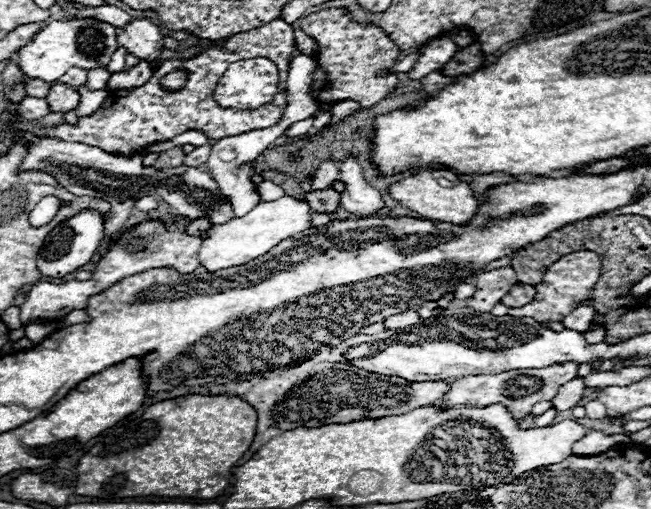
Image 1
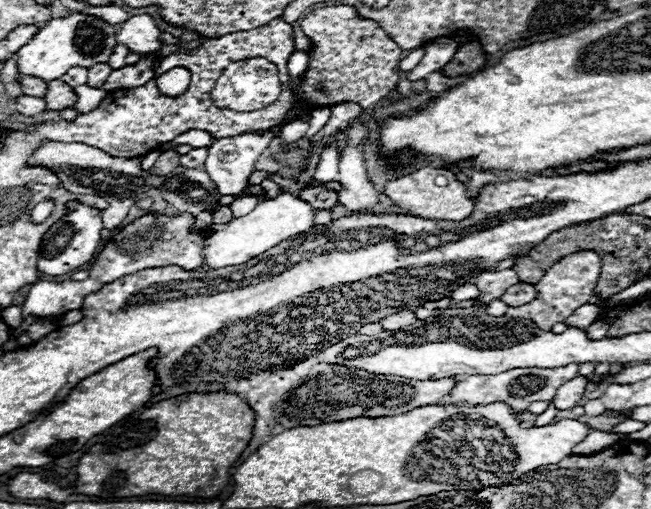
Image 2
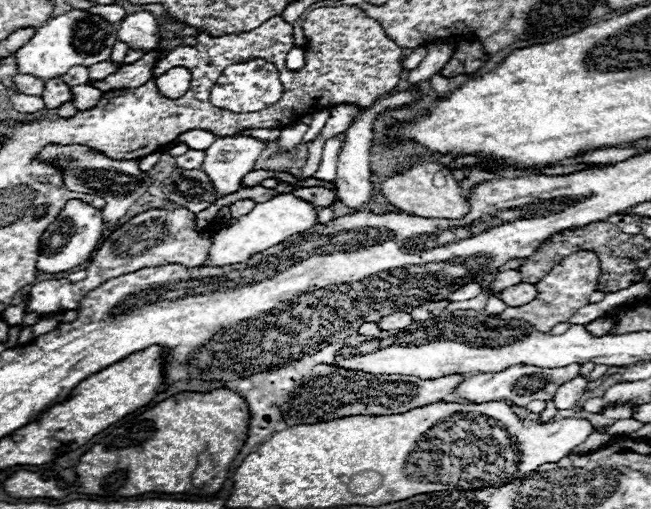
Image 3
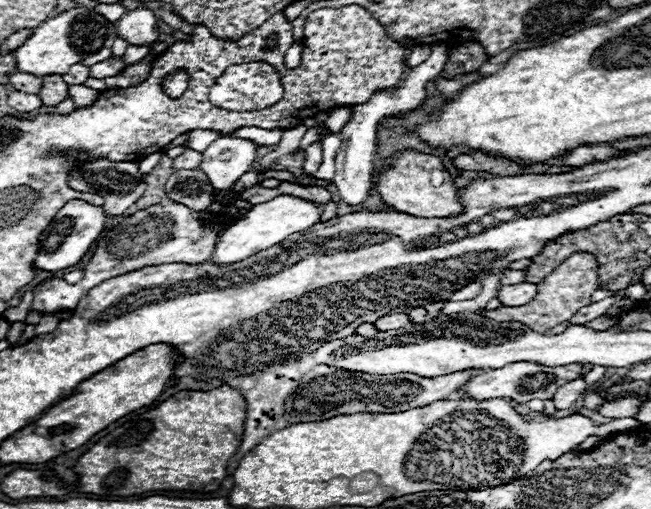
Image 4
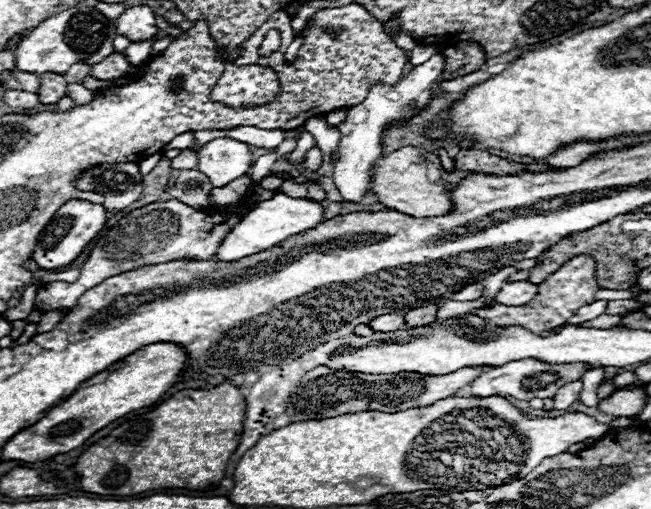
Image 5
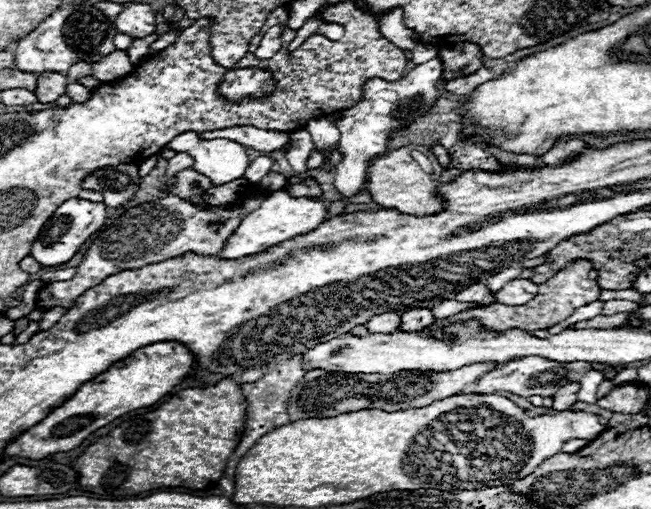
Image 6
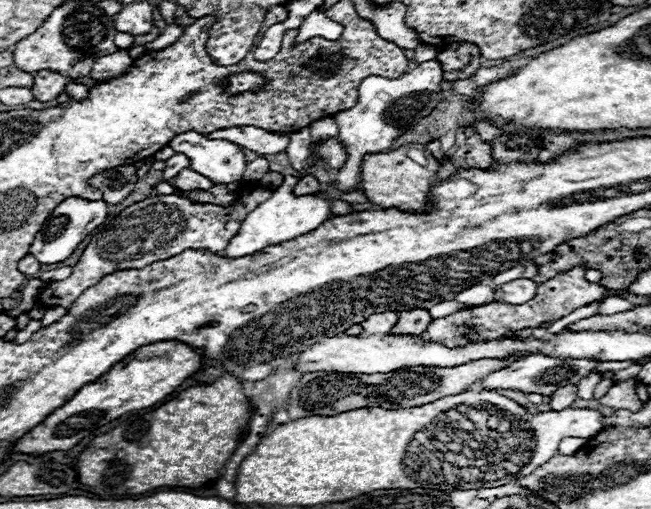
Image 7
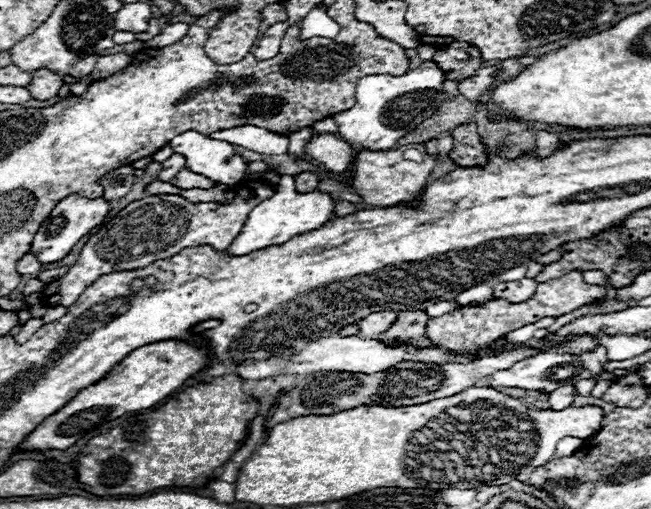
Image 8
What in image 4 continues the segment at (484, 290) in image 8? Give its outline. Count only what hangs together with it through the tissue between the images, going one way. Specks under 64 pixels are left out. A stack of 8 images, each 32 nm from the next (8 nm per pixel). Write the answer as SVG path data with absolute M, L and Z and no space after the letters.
M472 282L472 284L464 286L462 290L454 292L454 294L452 294L452 300L472 300L472 298L476 298L480 292L482 292L482 284Z

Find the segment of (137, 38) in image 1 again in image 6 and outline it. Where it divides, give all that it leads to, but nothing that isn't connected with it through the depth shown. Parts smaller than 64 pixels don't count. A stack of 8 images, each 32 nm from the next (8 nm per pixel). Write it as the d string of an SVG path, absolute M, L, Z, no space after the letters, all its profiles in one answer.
M130 4L126 6L120 16L116 16L114 26L118 32L128 34L132 38L142 38L148 36L156 30L156 20L152 6L148 4Z

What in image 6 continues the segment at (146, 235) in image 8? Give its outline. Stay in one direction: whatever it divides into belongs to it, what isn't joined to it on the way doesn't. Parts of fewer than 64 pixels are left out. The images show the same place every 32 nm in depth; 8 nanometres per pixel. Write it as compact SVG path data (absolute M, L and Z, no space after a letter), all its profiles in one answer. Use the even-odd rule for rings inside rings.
M246 188L244 198L238 204L228 206L228 208L208 206L208 204L194 206L176 196L156 198L156 200L138 204L138 206L126 210L120 218L116 218L114 224L106 226L104 230L100 230L96 234L96 238L90 244L90 248L86 250L80 266L76 268L76 274L72 280L44 284L44 288L40 288L40 292L38 292L36 306L42 310L56 308L56 306L70 308L84 290L96 286L110 274L142 268L142 266L162 262L162 260L170 260L170 258L182 256L184 252L216 256L224 248L228 236L232 236L232 232L238 228L240 220L246 214L250 214L252 210L256 210L256 206L260 206L260 202L264 202L266 196L268 194L264 194L260 190ZM124 226L134 226L134 228L124 228Z

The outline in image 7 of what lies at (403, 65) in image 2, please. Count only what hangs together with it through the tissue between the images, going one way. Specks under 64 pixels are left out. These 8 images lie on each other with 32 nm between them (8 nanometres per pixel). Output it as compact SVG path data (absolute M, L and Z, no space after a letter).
M420 44L414 52L416 52L418 62L428 62L428 60L434 60L436 56L436 48L432 44Z

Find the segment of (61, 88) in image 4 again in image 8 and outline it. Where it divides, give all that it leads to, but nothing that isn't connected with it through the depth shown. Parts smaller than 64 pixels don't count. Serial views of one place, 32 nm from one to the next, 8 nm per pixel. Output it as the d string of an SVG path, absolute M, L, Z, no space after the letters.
M34 70L32 72L32 82L26 88L30 90L32 98L48 100L48 98L58 94L62 84L64 84L64 80L58 74L52 74L50 70Z

